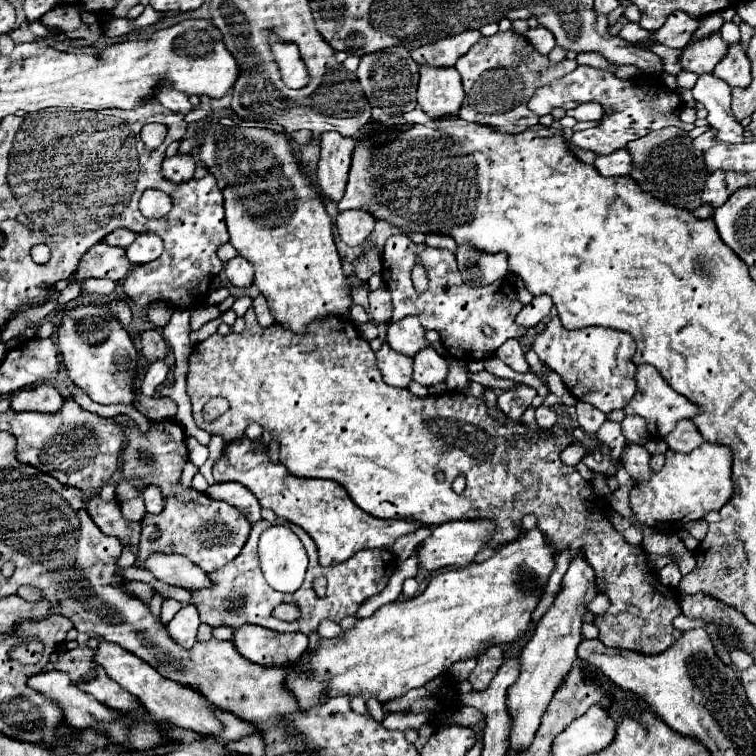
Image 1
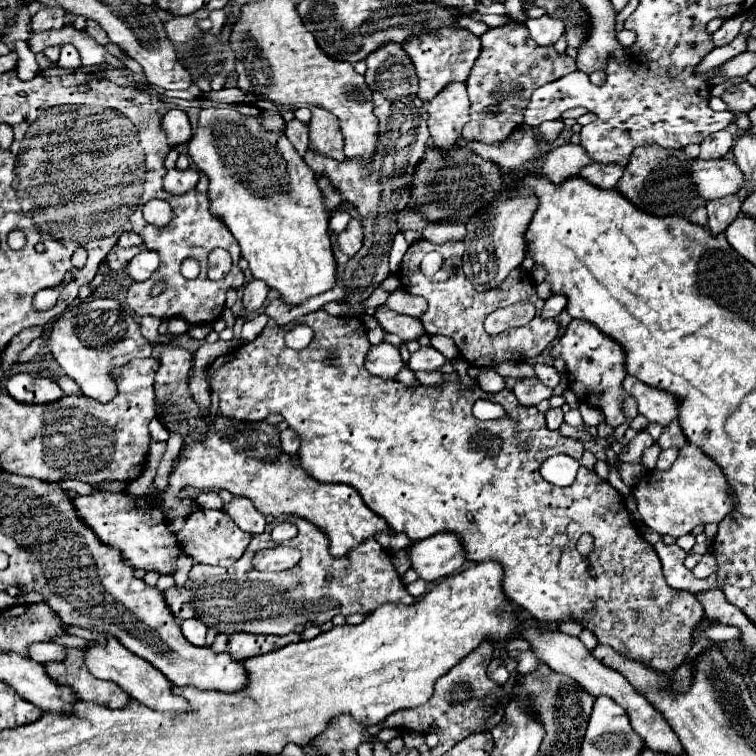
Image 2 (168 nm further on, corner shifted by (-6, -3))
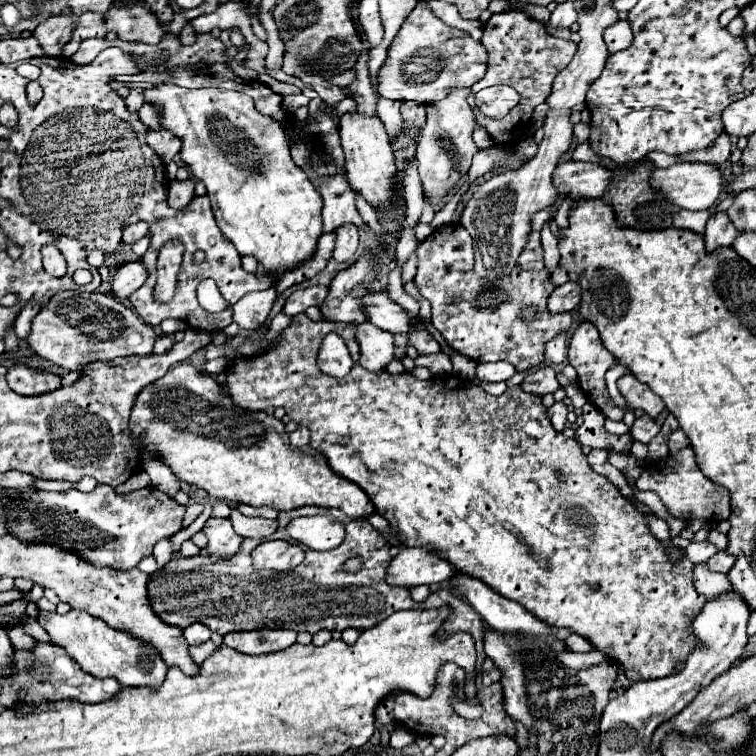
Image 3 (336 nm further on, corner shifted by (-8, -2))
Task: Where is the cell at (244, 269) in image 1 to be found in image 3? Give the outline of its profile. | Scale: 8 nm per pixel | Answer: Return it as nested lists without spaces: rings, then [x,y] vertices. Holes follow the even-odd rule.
[[[265,289],[265,291],[253,291],[247,293],[239,303],[233,305],[233,321],[247,331],[261,329],[267,321],[267,315],[273,307],[277,293],[275,289]]]

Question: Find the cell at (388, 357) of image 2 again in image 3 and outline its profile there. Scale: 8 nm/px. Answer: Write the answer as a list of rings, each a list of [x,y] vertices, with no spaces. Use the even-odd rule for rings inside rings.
[[[369,321],[357,325],[355,339],[361,351],[359,363],[365,369],[369,371],[385,369],[385,365],[393,359],[393,349],[395,349],[393,335],[385,333],[383,329],[377,329],[375,325],[369,325]]]

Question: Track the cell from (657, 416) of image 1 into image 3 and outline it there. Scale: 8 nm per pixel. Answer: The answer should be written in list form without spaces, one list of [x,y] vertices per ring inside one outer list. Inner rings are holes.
[[[625,373],[617,381],[617,387],[619,387],[621,395],[625,397],[629,409],[641,409],[653,419],[665,409],[661,397],[657,397],[645,383],[637,381],[637,377],[633,373]]]

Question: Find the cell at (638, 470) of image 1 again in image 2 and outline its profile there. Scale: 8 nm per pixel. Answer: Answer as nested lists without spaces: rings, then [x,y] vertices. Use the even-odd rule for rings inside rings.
[[[637,434],[629,444],[627,444],[627,454],[621,454],[621,462],[631,462],[631,464],[641,464],[643,450],[647,450],[655,440],[649,434]]]

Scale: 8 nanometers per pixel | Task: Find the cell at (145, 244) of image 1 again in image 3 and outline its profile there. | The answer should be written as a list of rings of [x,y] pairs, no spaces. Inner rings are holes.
[[[139,261],[133,263],[125,263],[121,265],[111,281],[111,293],[119,299],[129,297],[135,289],[139,289],[147,279],[147,271]]]

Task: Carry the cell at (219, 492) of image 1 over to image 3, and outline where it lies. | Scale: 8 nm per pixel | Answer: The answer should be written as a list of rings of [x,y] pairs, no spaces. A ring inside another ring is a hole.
[[[237,509],[231,511],[231,523],[237,535],[241,537],[253,537],[253,539],[267,539],[277,531],[277,521],[263,519],[263,517],[245,517]]]

